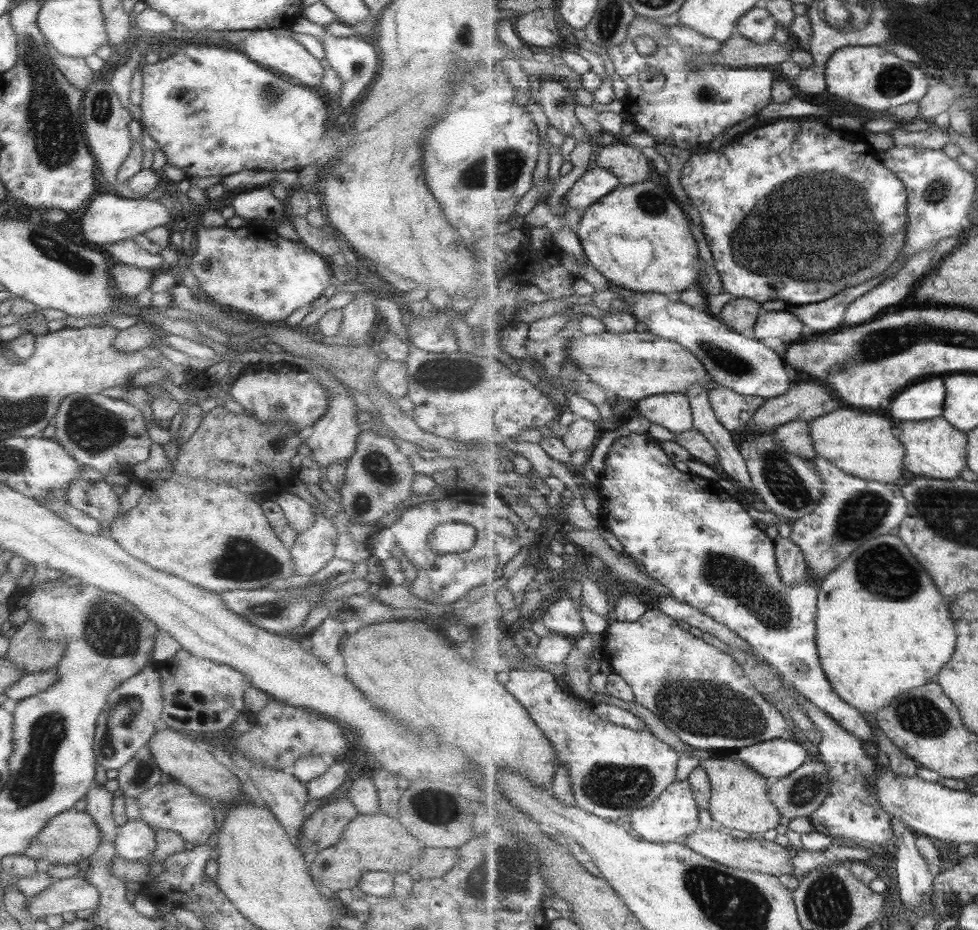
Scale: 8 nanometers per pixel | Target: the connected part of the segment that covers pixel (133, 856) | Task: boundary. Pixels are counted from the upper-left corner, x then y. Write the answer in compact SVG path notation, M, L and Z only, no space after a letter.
M128 820L116 828L114 854L128 861L141 861L155 848L154 830L140 820Z

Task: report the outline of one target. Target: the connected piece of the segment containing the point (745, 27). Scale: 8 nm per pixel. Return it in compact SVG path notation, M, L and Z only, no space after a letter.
M762 4L739 19L737 32L757 44L765 44L776 38L778 25L775 17Z

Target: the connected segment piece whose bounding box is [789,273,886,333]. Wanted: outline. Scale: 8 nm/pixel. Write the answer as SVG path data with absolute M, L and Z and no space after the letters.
M881 274L853 288L847 288L839 292L839 296L833 296L831 300L817 304L795 305L789 307L806 325L817 331L817 333L832 332L841 327L846 318L847 309L850 305L867 295L885 281L885 274Z

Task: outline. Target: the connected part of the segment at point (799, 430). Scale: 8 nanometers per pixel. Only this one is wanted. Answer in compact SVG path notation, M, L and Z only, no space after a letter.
M796 420L773 431L775 440L789 452L797 453L812 461L818 456L817 449L811 438L811 425L809 421Z

